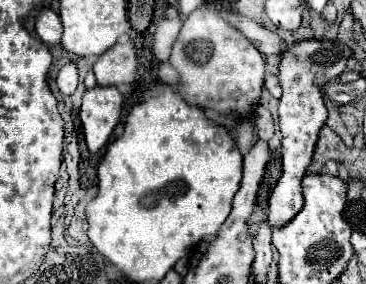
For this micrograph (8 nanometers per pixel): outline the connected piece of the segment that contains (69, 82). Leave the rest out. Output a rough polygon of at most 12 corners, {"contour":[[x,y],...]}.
{"contour":[[73,62],[57,74],[57,86],[63,94],[77,90],[79,72]]}

